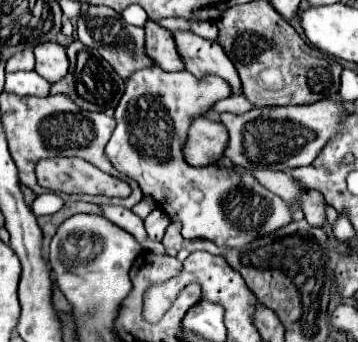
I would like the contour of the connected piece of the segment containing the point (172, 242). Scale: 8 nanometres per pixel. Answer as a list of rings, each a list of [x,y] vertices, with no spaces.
[[[170,224],[170,226],[168,226],[168,230],[166,230],[164,238],[162,238],[162,244],[164,244],[166,248],[188,250],[188,248],[184,248],[184,246],[182,246],[182,244],[184,244],[184,238],[182,238],[182,234],[180,234],[180,224]]]

